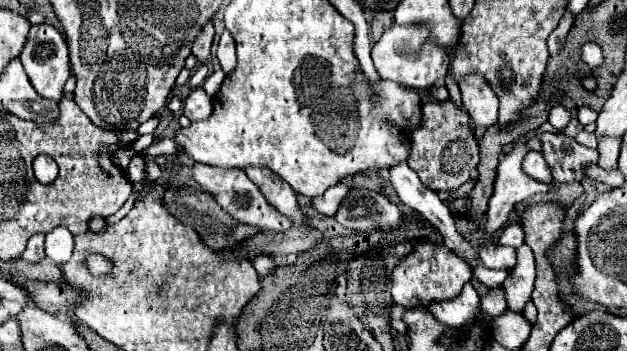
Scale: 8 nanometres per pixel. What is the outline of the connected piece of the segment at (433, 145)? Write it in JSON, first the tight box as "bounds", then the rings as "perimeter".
{"bounds":[407,99,480,191],"perimeter":[[[451,99],[423,105],[423,123],[417,131],[413,131],[413,151],[407,159],[407,165],[419,175],[425,187],[433,191],[451,191],[470,179],[471,170],[477,167],[480,160],[478,143],[469,128],[471,125],[473,121],[469,119],[469,113],[457,107]]]}

